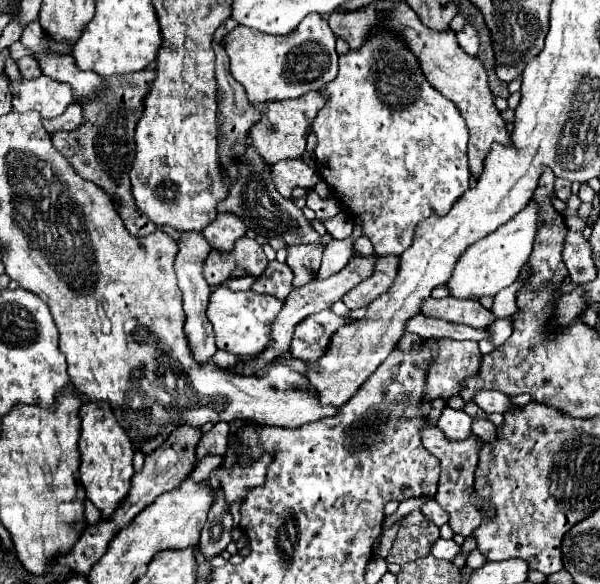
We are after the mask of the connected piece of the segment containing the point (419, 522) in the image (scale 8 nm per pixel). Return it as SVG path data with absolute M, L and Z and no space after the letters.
M419 510L409 512L399 526L399 532L393 540L393 548L385 558L389 564L407 564L429 554L429 548L439 538L439 528L433 526Z

